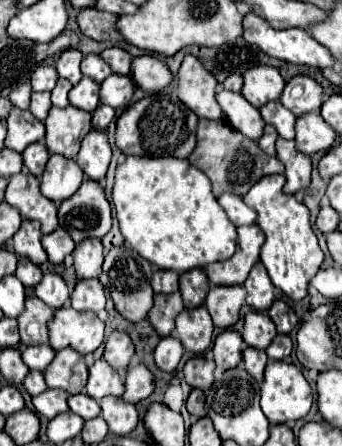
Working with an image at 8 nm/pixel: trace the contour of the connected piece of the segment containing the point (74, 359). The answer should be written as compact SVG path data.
M61 349L55 353L53 363L45 369L45 381L47 387L57 387L67 391L69 395L73 393L83 393L87 385L87 365L81 353L73 349Z

